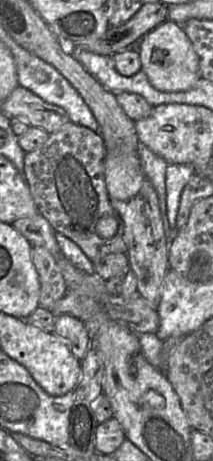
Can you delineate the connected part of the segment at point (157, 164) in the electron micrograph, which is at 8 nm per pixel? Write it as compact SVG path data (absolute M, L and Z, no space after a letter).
M138 143L138 155L145 176L154 187L160 207L163 228L168 241L168 246L175 238L178 230L172 230L169 226L166 214L166 168L168 163L159 155L151 151L143 143Z

